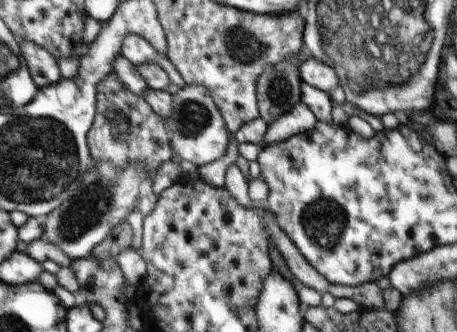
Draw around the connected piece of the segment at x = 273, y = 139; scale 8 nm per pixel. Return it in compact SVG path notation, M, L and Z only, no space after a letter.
M302 101L298 102L290 113L281 117L279 122L269 124L265 138L261 141L262 148L284 141L289 137L309 131L317 124L317 119L310 108Z

